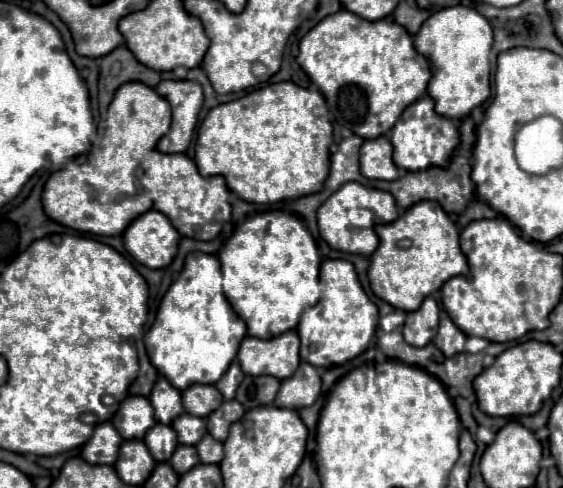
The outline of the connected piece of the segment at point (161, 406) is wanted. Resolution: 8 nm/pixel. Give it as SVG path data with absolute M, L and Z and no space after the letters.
M159 378L153 386L153 392L149 396L149 402L153 402L155 418L161 424L171 424L179 414L183 414L181 406L181 392L173 388L165 378Z

